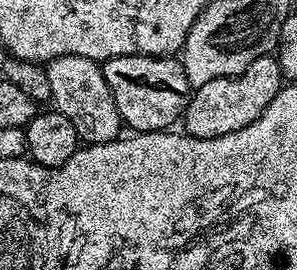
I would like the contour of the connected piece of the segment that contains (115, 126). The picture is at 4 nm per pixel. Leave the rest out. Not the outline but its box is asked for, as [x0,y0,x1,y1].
[45,55,125,145]

